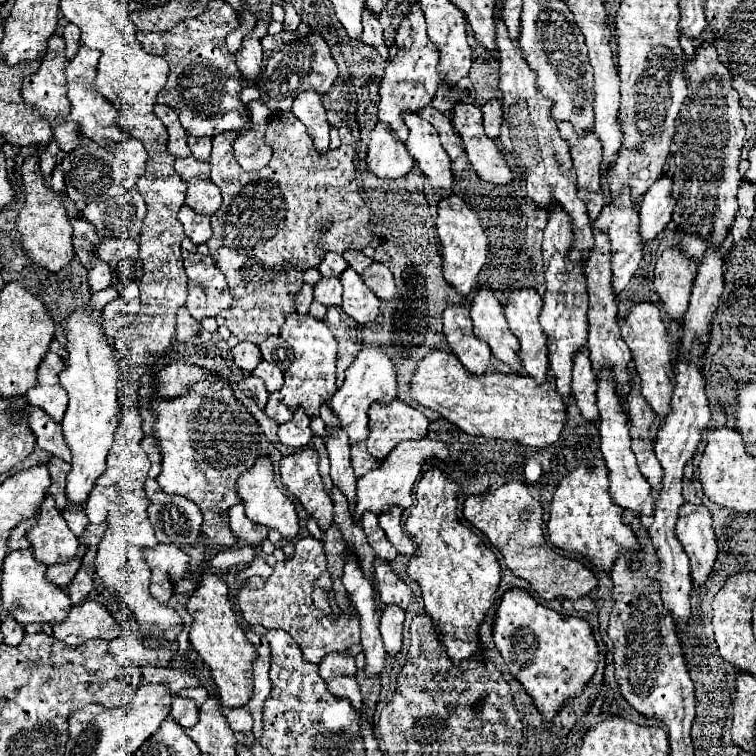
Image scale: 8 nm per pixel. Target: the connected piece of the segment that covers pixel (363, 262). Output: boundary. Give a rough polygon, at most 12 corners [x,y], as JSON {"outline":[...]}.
{"outline":[[345,251],[343,257],[359,275],[373,263],[361,251]]}

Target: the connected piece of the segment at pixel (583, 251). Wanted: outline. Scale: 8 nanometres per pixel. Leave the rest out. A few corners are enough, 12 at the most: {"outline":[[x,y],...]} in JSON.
{"outline":[[495,5],[503,93],[501,143],[545,209],[557,197],[577,229],[593,231],[577,197],[567,141]]}

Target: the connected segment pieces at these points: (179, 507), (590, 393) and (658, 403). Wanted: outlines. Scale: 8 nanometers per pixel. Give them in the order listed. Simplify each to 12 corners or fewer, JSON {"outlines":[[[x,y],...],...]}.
{"outlines":[[[145,483],[161,543],[189,549],[203,515],[191,501]],[[587,347],[573,359],[571,393],[581,415],[597,421],[597,377]],[[637,303],[621,323],[659,417],[671,411],[675,375],[657,305]]]}

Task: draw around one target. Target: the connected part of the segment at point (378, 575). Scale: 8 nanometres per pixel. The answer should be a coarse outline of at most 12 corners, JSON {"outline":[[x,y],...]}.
{"outline":[[373,561],[375,585],[385,605],[407,609],[411,589],[387,561]]}

